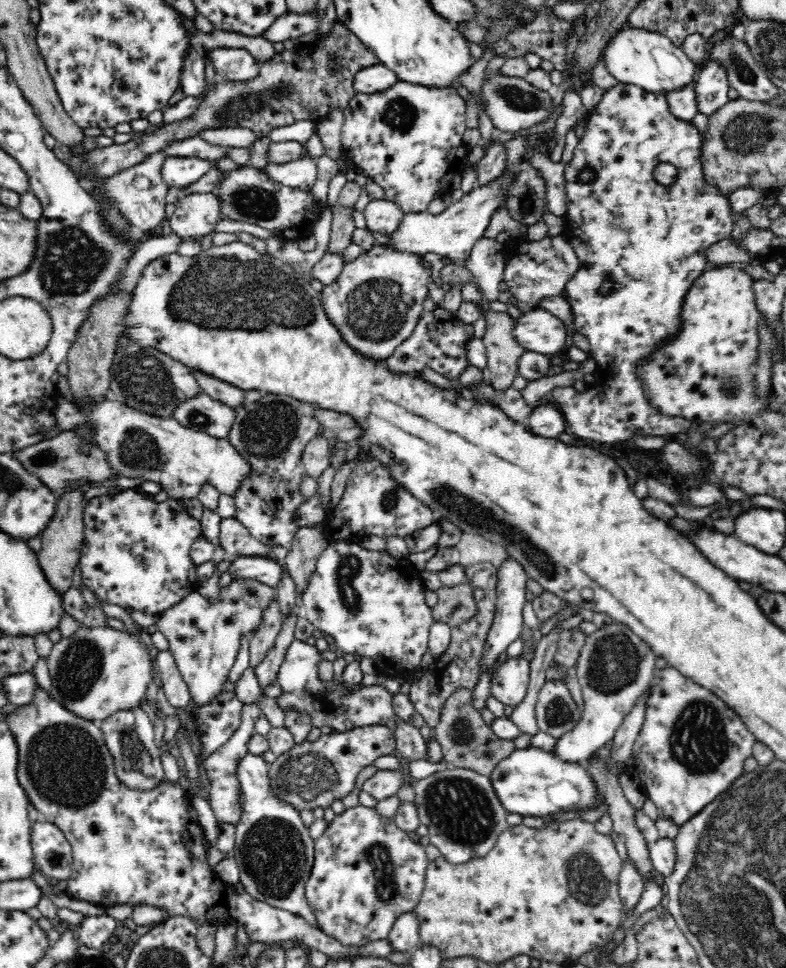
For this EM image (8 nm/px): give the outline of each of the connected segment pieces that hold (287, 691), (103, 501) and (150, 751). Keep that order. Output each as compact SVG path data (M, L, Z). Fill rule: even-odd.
M294 639L286 651L284 660L280 663L276 673L276 684L280 688L280 695L275 698L276 704L283 710L307 714L313 728L330 727L336 733L344 733L354 728L380 725L396 733L399 721L392 700L392 693L384 684L372 684L358 687L344 687L338 679L322 680L318 675L318 662L323 655L312 641Z
M126 490L112 499L106 497L106 494L104 494L104 496L94 498L89 502L88 506L84 509L84 542L81 544L83 547L81 548L79 563L84 585L94 591L100 599L110 604L118 604L122 607L131 606L142 610L142 612L147 615L157 616L163 610L170 608L170 606L182 600L186 594L196 592L199 587L196 586L195 564L194 561L192 561L192 557L190 557L190 552L194 539L201 533L201 522L198 522L198 520L190 516L189 512L185 509L183 501L180 499L168 497L164 501L159 499L159 502L154 502L146 499L146 494L141 493L140 490Z
M142 705L127 709L115 710L99 723L109 751L114 757L116 773L124 784L140 789L152 788L164 777L160 764L159 751L154 745L154 724L150 716L142 709Z

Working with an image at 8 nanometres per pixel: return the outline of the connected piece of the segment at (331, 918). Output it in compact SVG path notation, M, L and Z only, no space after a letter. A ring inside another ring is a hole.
M356 805L347 808L345 811L335 817L327 824L324 833L315 839L315 861L311 870L310 878L305 884L305 892L308 904L312 909L316 919L316 925L324 935L336 939L340 944L345 946L358 947L364 944L374 943L376 940L385 940L389 936L396 919L406 912L413 912L418 904L425 886L425 876L429 860L424 853L425 847L415 840L415 836L410 832L404 831L398 827L393 817L384 817L378 815L374 807Z

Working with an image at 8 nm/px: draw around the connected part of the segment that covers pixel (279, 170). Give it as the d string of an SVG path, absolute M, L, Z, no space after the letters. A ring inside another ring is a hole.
M302 145L302 150L301 155L290 162L280 164L269 162L264 171L268 172L268 175L276 182L310 194L318 172L317 158L310 155L306 145Z

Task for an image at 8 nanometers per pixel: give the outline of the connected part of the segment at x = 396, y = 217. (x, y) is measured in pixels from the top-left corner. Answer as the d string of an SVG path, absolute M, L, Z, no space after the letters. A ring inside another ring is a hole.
M384 199L370 200L363 213L367 228L382 235L392 234L405 215L396 204Z

